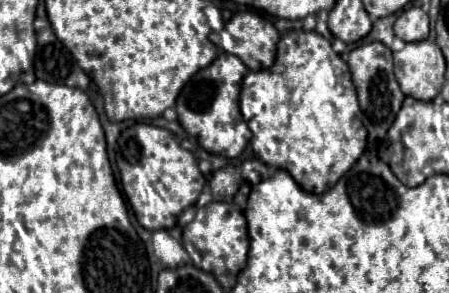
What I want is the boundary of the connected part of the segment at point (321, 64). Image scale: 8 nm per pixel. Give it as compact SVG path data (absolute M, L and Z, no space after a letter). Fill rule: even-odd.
M289 31L281 37L277 59L267 71L249 71L241 89L241 113L253 131L251 147L259 161L287 171L307 193L325 193L331 189L363 155L367 129L361 121L357 91L347 63L333 51L331 41L315 31Z

